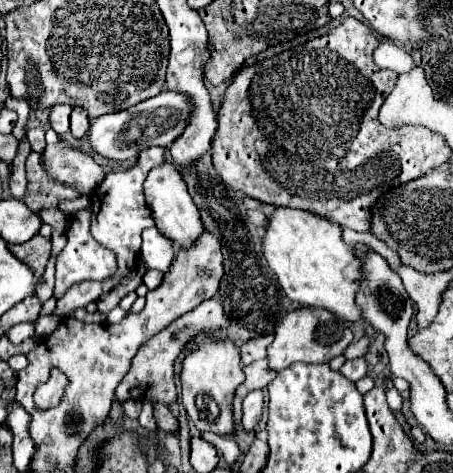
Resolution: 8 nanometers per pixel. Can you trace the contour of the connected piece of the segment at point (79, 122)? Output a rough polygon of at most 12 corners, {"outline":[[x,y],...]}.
{"outline":[[74,109],[70,117],[72,135],[82,139],[90,129],[84,109]]}

